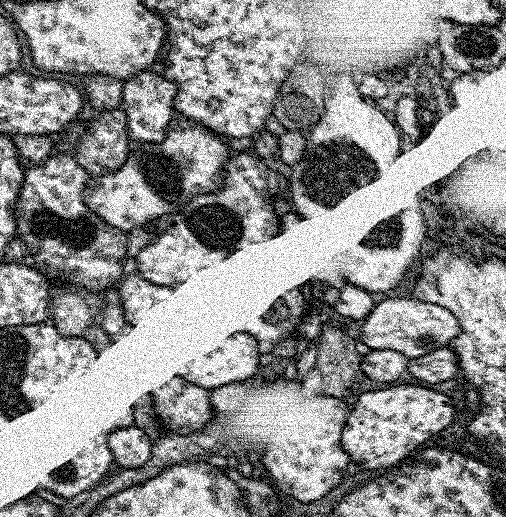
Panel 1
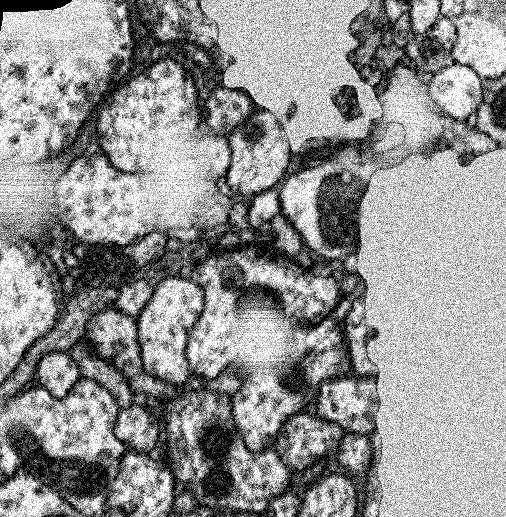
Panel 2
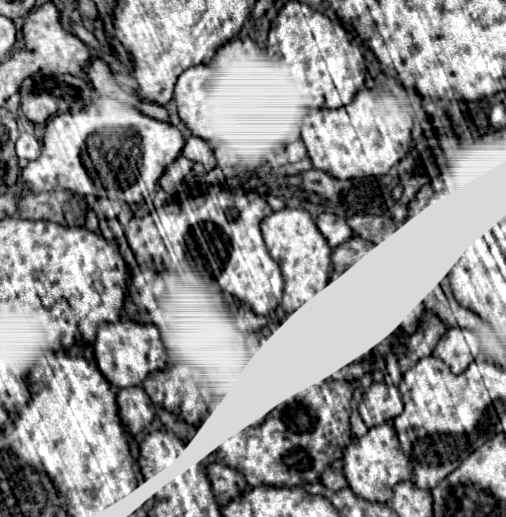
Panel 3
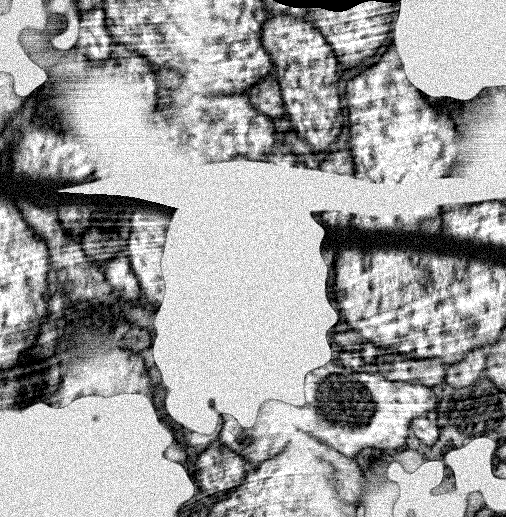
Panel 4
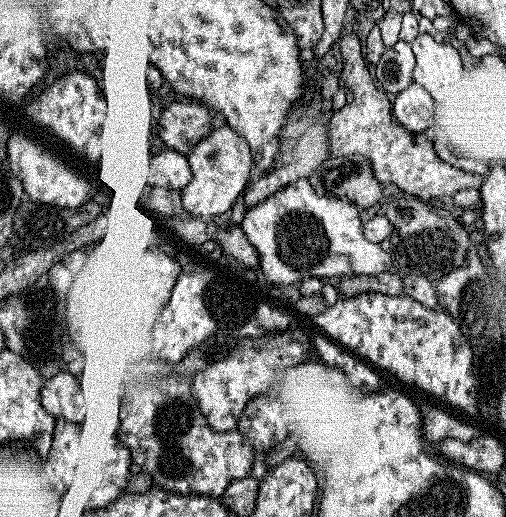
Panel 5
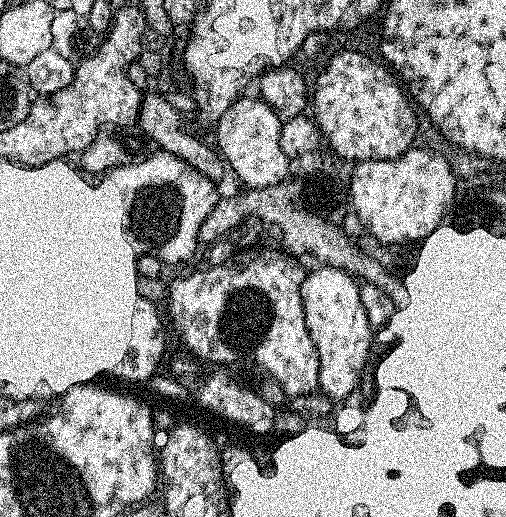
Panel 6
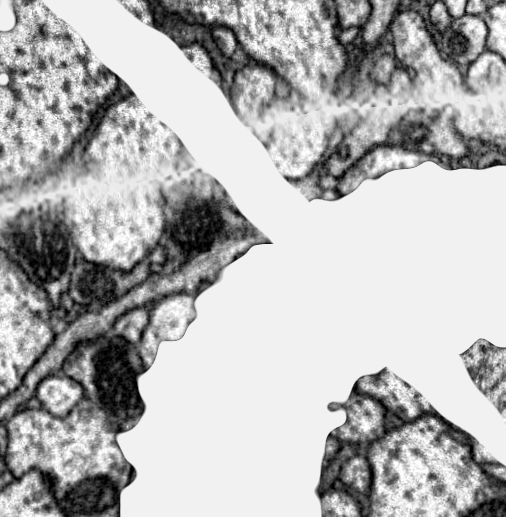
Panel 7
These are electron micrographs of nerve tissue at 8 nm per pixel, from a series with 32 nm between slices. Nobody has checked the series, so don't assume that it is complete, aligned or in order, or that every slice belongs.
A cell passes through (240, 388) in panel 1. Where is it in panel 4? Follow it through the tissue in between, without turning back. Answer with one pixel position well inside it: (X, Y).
(126, 283)

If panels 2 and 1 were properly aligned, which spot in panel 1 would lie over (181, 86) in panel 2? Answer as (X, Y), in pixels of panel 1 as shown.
(436, 405)

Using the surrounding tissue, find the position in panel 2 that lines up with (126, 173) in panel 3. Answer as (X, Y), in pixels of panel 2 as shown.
(336, 228)

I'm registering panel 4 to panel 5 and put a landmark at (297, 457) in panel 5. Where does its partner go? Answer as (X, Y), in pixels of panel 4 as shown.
(319, 152)

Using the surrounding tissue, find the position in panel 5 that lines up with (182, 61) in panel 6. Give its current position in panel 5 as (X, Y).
(297, 86)

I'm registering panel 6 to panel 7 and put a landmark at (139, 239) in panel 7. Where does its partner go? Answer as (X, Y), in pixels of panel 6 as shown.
(376, 210)

